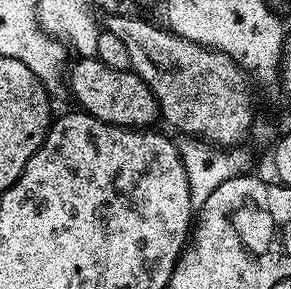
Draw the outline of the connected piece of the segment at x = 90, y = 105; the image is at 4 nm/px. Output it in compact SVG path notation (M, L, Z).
M77 59L77 64L71 65L66 76L66 84L70 89L70 96L77 100L79 107L83 111L90 113L94 118L98 118L107 124L117 124L123 128L147 129L160 116L160 106L150 86L142 82L142 78L137 72L119 72L110 70L101 60L97 59Z

